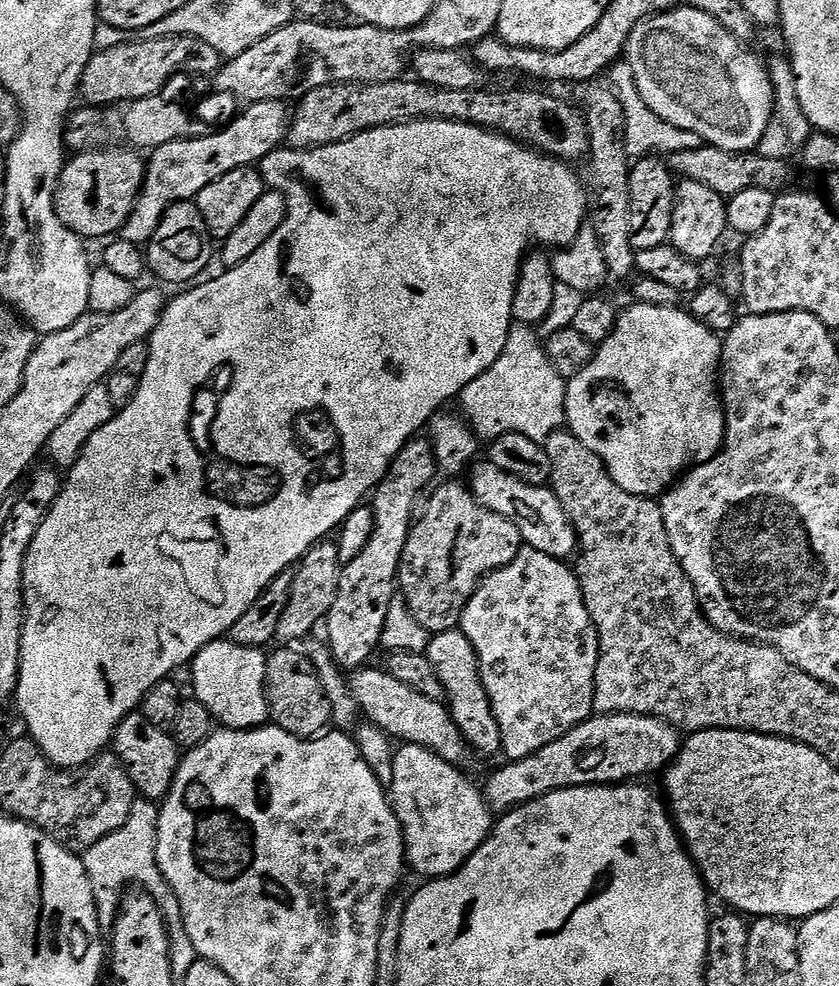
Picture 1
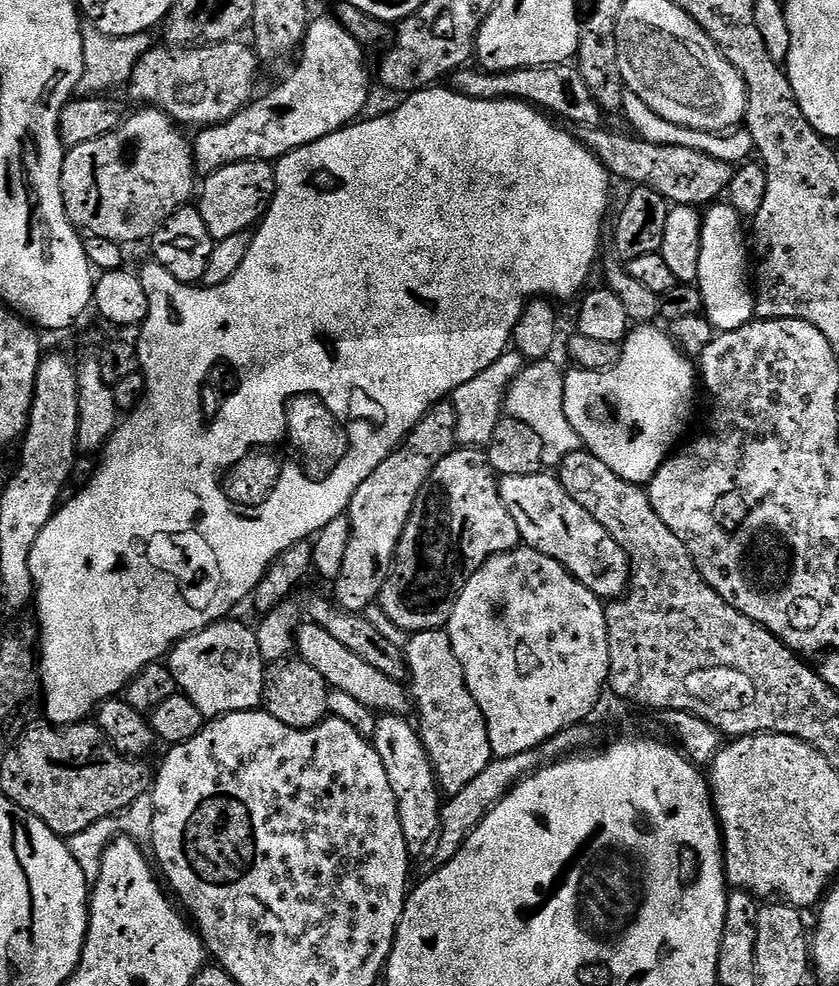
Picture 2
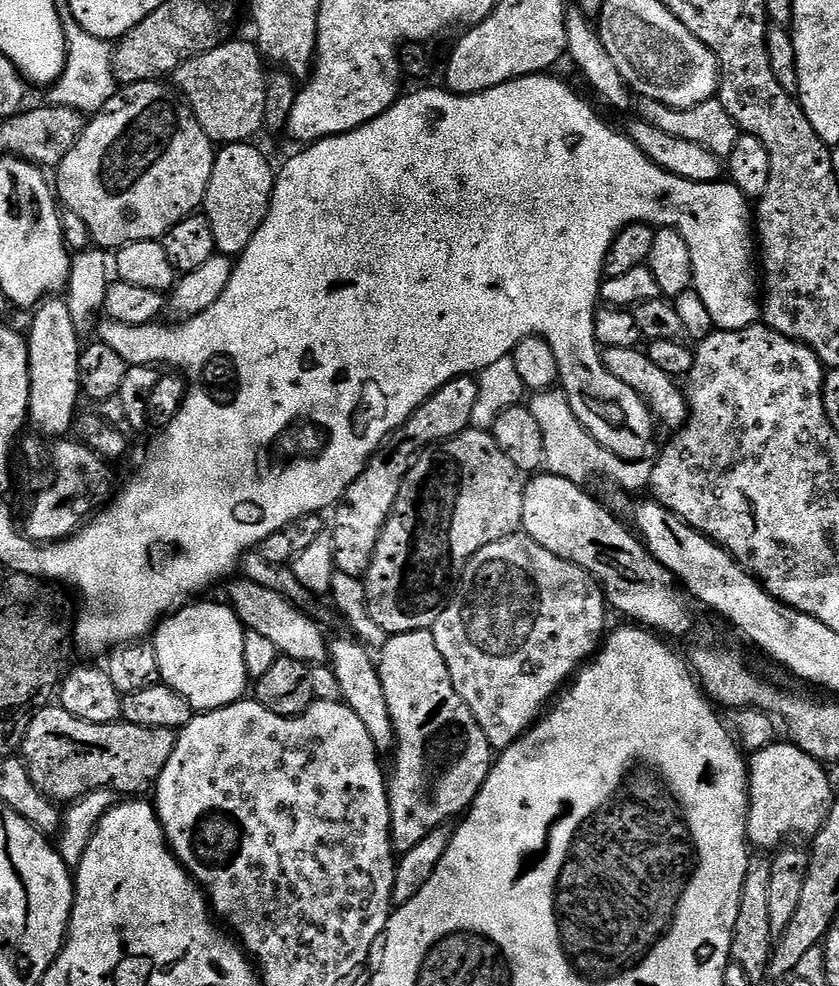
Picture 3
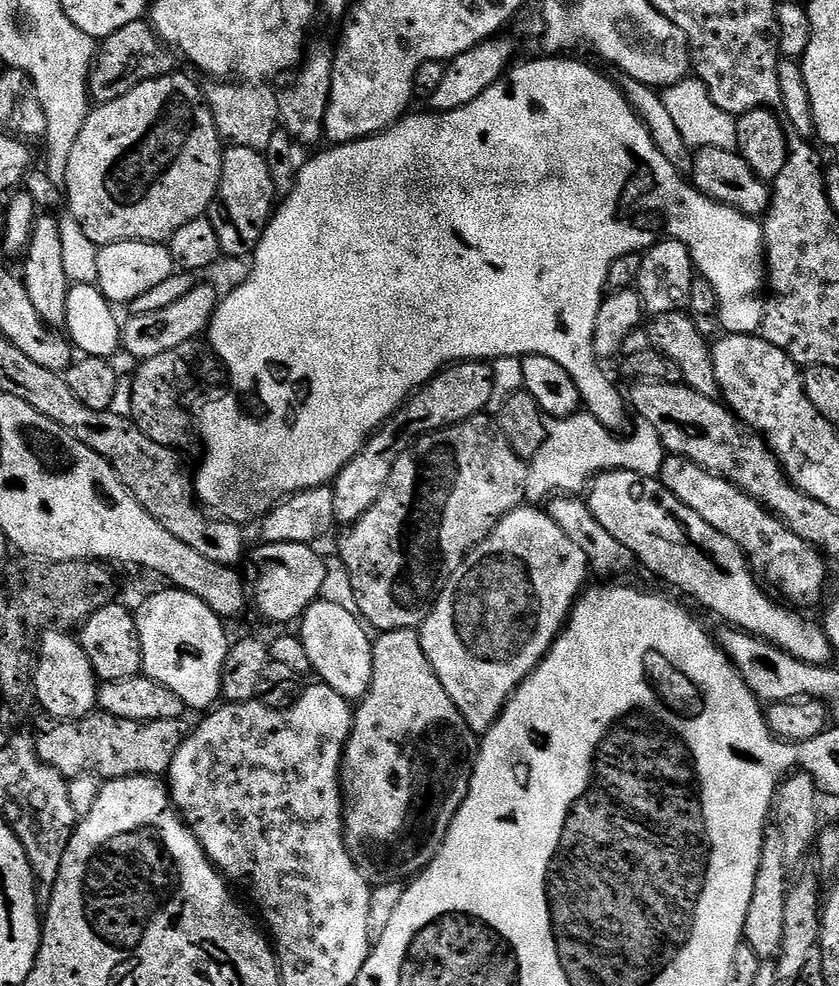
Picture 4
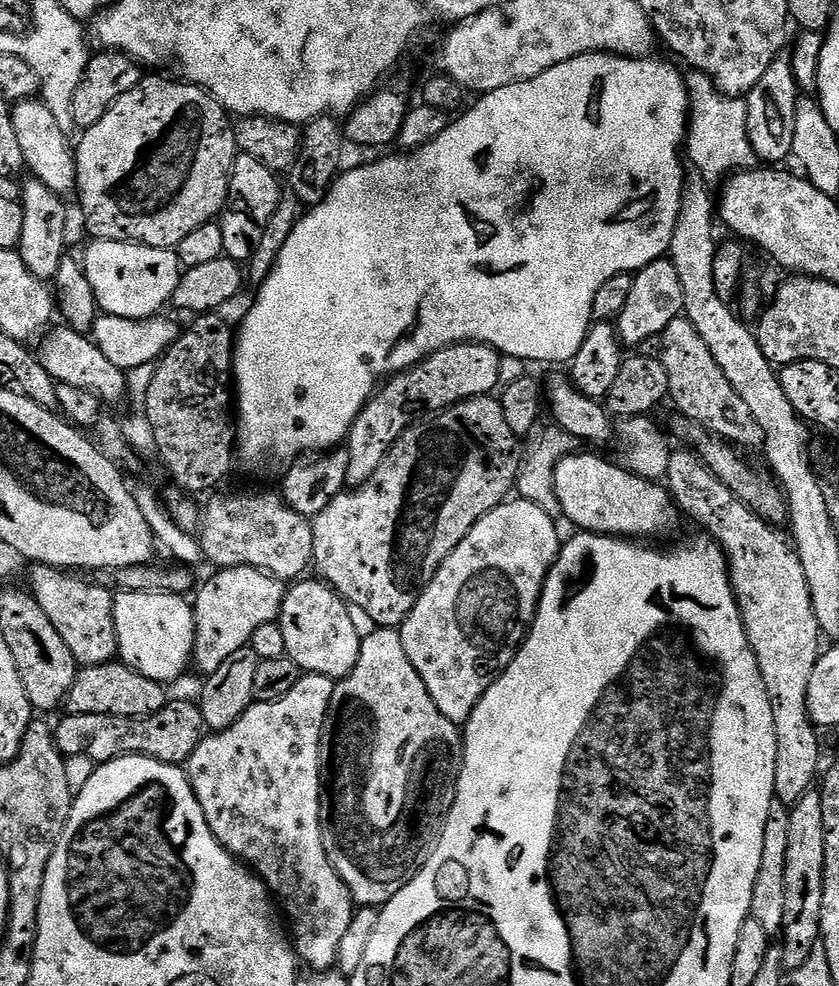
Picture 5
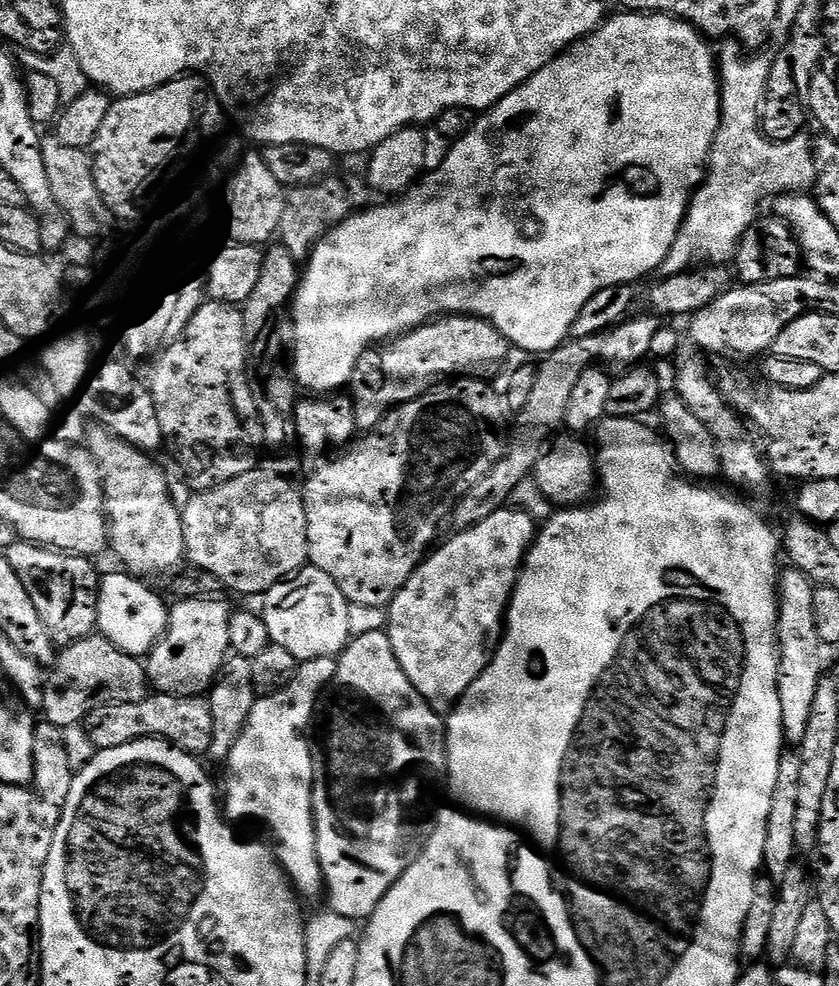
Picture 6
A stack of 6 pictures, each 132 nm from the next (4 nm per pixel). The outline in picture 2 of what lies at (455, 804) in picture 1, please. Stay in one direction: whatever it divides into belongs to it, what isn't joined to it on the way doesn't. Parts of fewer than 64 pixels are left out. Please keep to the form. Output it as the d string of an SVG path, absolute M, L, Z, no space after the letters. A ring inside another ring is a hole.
M381 715L376 721L376 733L370 739L376 753L386 766L386 778L390 778L390 790L398 801L402 834L413 853L420 852L424 844L431 845L440 831L440 811L442 809L442 789L436 779L436 771L420 740L419 731L408 725L402 716Z

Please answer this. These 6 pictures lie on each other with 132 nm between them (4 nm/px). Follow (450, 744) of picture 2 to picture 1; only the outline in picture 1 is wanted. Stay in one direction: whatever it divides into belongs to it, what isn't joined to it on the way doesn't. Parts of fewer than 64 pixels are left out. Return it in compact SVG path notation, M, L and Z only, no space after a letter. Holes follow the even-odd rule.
M459 628L435 633L428 641L426 655L430 666L434 666L434 674L438 674L438 682L442 682L444 687L448 711L469 748L473 753L480 755L481 752L484 756L499 753L502 749L502 734L498 730L498 718L494 718L486 686L482 686L478 654L474 646L470 646L470 638L466 638L466 634Z

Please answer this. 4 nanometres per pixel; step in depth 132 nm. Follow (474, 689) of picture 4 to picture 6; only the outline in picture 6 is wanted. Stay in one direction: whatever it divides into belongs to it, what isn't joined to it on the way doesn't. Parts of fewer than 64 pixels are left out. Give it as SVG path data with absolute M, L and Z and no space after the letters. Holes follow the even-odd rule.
M515 506L499 508L490 514L490 518L472 528L457 531L457 536L450 537L444 545L441 543L423 564L416 567L414 574L388 605L386 631L390 646L394 646L394 654L406 678L410 678L416 692L429 704L455 705L496 655L506 631L506 613L516 590L518 573L537 532L537 521L528 513Z

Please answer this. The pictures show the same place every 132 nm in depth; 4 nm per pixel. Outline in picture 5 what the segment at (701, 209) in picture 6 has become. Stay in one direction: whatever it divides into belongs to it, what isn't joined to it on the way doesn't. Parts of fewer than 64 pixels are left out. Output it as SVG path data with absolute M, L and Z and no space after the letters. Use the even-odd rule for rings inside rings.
M689 71L686 76L690 101L690 123L686 137L686 156L692 159L691 167L706 178L727 177L747 170L757 163L756 152L748 141L746 104L743 99L725 96L705 72Z

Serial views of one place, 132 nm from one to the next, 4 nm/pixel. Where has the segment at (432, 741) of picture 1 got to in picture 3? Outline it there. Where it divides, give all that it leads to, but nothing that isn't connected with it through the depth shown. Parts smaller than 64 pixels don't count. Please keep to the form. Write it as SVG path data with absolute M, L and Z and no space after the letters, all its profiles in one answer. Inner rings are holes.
M247 578L233 579L228 586L227 599L247 631L262 634L262 638L274 642L279 655L289 656L309 666L329 663L329 637L324 637L323 630L319 628L321 625L315 619L312 621L305 609L296 607L282 594L274 590L266 590L266 586L258 586Z

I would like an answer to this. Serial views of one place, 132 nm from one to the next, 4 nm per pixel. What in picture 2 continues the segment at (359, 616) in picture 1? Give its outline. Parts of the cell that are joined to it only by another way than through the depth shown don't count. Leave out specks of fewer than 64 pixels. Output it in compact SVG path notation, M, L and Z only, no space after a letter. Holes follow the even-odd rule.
M450 402L435 404L416 423L414 430L408 433L404 443L395 452L389 454L386 462L382 462L382 466L378 466L378 470L374 470L374 474L370 474L370 478L366 478L366 482L358 486L358 490L354 490L354 498L348 503L346 513L348 522L352 525L352 533L346 542L346 558L342 558L342 574L338 574L334 582L335 603L339 604L344 611L364 614L367 613L371 604L379 601L382 586L386 586L386 578L392 572L392 560L398 550L398 542L406 530L410 510L414 510L414 502L418 502L418 494L422 486L426 486L434 466L438 466L438 462L442 462L442 458L446 458L457 447L455 426L456 416L453 404Z

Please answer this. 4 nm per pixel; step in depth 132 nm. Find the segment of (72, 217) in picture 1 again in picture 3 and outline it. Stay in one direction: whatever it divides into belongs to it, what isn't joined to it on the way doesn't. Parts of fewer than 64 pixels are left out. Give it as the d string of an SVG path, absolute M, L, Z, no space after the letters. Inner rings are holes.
M147 80L146 82L138 82L137 84L121 87L116 95L110 98L110 102L106 102L106 106L102 106L99 112L95 113L87 121L85 130L81 137L78 138L77 144L62 158L60 164L55 169L54 191L59 203L65 209L78 214L82 221L86 222L91 239L101 249L119 250L125 248L127 244L133 244L134 242L146 242L147 240L163 241L168 231L174 226L178 226L178 222L182 222L186 217L201 211L206 198L206 186L210 186L210 174L214 170L217 149L214 147L211 138L206 134L206 130L202 130L202 126L198 122L198 118L193 114L192 109L169 85L169 89L166 85L167 83L158 80Z

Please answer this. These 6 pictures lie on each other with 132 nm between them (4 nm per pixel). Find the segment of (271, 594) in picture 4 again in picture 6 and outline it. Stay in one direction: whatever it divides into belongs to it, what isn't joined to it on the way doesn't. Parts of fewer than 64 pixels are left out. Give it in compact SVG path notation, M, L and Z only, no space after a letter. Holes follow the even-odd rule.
M180 598L175 601L177 604L173 606L167 613L168 629L164 632L164 637L157 639L152 645L152 651L146 657L146 671L148 674L148 683L159 694L170 694L171 696L204 696L211 689L216 675L220 672L220 667L224 665L225 660L230 655L230 645L228 643L228 624L232 621L233 613L228 612L226 605L220 601L220 598Z

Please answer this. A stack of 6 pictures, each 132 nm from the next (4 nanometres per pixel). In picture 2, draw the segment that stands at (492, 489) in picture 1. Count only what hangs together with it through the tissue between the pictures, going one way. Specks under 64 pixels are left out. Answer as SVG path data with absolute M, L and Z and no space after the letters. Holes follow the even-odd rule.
M535 472L529 476L502 476L499 482L502 502L506 510L510 510L510 518L514 518L521 541L527 547L538 550L538 554L546 554L546 558L554 558L554 562L558 562L573 578L582 582L582 586L605 602L621 599L627 593L628 582L632 578L632 563L628 561L626 550L622 550L622 546L618 546L618 542L606 534L606 526L597 522L590 510L582 510L582 506L578 506L578 502L566 494L555 475Z

